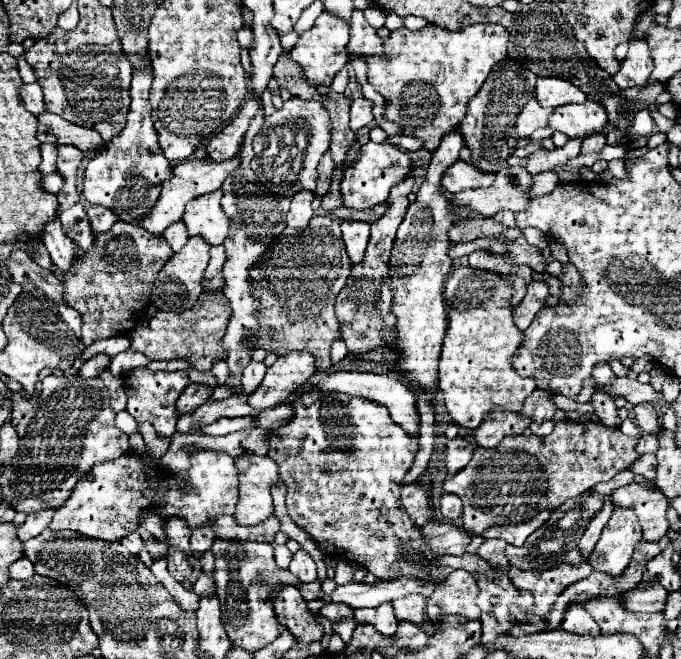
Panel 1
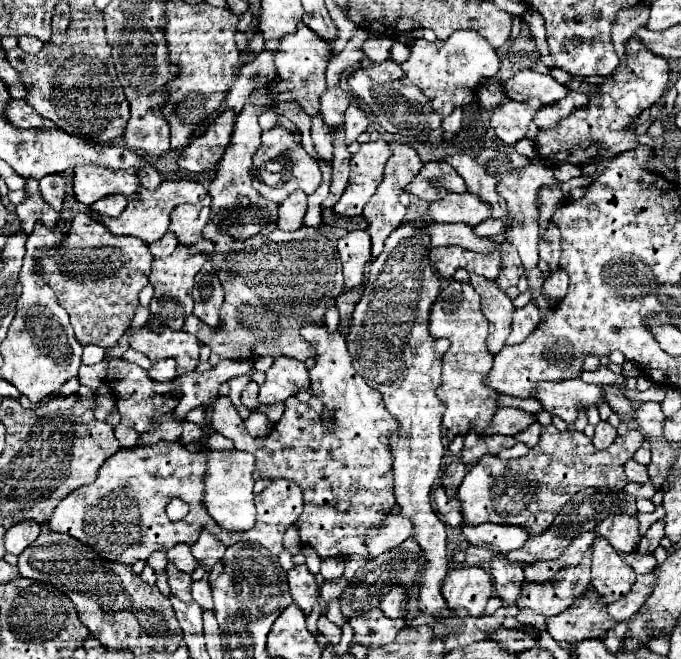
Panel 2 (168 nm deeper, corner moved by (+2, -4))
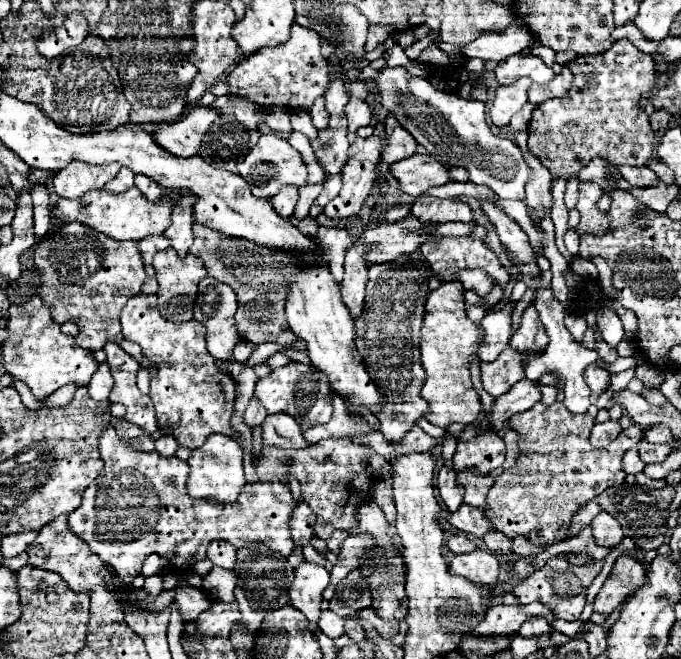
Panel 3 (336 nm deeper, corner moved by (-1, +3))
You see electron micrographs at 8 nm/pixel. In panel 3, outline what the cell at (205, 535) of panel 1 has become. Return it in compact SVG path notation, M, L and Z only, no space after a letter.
M212 541L210 549L208 549L208 559L224 569L234 569L236 567L236 551L234 545L230 545L228 541Z

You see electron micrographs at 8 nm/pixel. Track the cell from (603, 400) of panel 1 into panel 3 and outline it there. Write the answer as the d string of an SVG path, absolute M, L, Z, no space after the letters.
M606 421L606 423L596 423L592 433L590 433L590 443L594 447L606 447L620 435L622 427L618 421Z

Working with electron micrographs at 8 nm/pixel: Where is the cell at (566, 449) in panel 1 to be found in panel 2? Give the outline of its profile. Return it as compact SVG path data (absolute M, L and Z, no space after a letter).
M553 424L541 430L541 440L535 448L529 450L527 456L523 458L513 458L513 460L501 460L493 454L483 456L475 468L471 468L467 472L467 476L463 478L461 486L459 486L459 502L461 502L461 514L463 514L463 524L465 526L477 526L483 522L495 522L495 524L515 524L515 526L525 526L531 534L539 534L545 528L551 526L551 522L555 520L555 516L559 514L559 510L571 500L573 494L577 494L579 490L589 487L604 487L613 490L622 490L627 484L625 478L625 462L629 458L633 458L635 450L643 444L645 436L639 430L629 430L625 436L617 436L617 440L605 448L605 450L597 450L593 446L593 442L577 430L565 430L559 432Z

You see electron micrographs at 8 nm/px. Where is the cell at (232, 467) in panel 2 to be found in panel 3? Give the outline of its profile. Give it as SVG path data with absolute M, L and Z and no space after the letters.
M222 435L208 437L202 447L190 453L188 465L190 465L190 473L186 487L190 497L194 499L214 499L222 503L236 501L238 493L242 491L242 485L246 485L244 469L242 469L242 447L230 437L222 437Z

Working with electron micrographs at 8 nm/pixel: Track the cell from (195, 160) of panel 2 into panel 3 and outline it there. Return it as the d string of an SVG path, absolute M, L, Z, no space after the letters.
M192 107L178 121L162 121L152 129L154 141L176 157L192 157L200 149L202 137L218 119L218 111L210 107Z

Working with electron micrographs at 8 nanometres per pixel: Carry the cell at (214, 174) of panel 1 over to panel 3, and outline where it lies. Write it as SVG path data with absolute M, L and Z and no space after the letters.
M136 187L118 195L106 189L92 189L80 199L54 199L52 215L58 217L62 223L82 223L116 241L138 241L146 235L162 235L168 229L172 205L172 195L164 195L162 201L158 201L158 205L150 205L150 201L146 201L146 197L142 197L142 193L138 193Z

